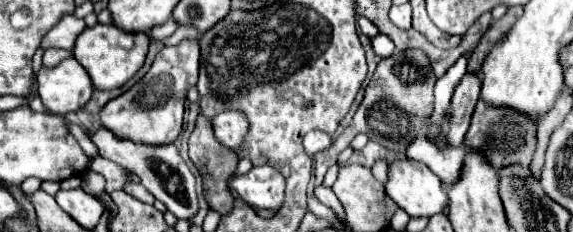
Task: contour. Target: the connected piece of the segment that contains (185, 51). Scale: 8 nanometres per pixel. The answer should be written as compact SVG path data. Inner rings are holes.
M181 40L177 46L163 48L149 72L125 94L113 98L105 110L101 110L101 122L115 136L131 138L133 142L167 144L173 142L183 126L185 98L191 86L197 84L201 48L197 40Z

